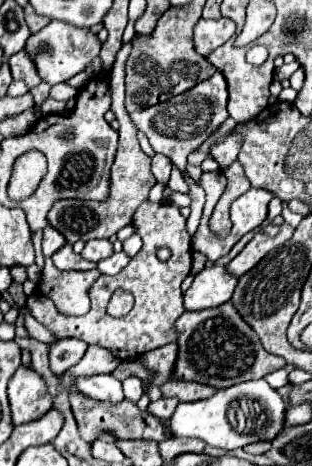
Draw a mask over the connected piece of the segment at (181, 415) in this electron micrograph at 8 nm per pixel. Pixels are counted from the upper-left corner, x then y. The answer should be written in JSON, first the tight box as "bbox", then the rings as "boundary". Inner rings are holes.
{"bbox":[171,380,287,450],"boundary":[[[251,380],[217,390],[215,396],[207,400],[179,404],[171,416],[171,428],[173,436],[199,438],[209,446],[235,450],[253,442],[275,440],[277,434],[285,428],[285,410],[287,404],[277,394],[277,390],[273,390],[265,380]]]}

